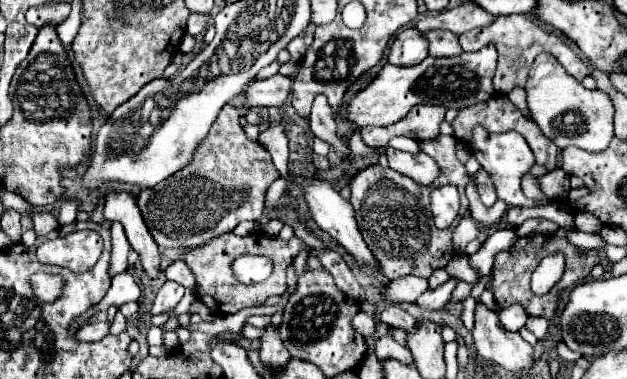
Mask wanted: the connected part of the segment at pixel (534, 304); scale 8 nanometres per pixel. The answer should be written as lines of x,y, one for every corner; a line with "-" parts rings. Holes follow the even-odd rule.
559,229
557,233
553,235
527,235
527,237
521,237
517,239
517,243
509,249
509,251
503,251
497,255
495,259
495,265
493,265
493,279
489,283
489,289
493,291
497,303
505,309
509,307
511,303
521,303
525,307
525,311
531,315
531,317
545,317
545,319
554,319
556,311
558,310
561,289
565,287
571,287
579,281
585,281
593,269
593,265
599,263
599,255
597,251
591,251
589,253
589,259
585,259
585,263
577,263
577,247
569,245
567,239
565,239
565,229
-
555,251
561,251
565,255
565,271
561,281
547,293
547,295
535,295
529,287
529,279
531,279
531,273
535,271
535,267
541,263
541,259
545,259
547,255
555,253

